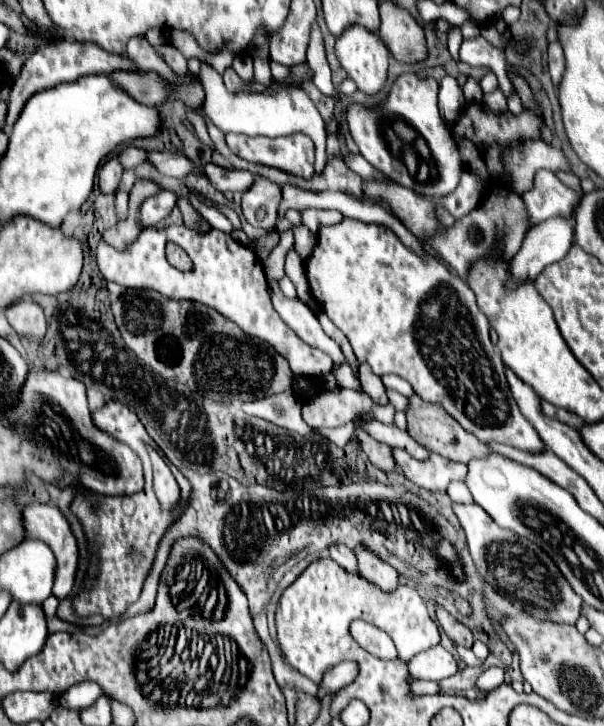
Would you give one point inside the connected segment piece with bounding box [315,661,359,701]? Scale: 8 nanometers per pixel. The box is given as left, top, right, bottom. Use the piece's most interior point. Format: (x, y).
(340, 676)

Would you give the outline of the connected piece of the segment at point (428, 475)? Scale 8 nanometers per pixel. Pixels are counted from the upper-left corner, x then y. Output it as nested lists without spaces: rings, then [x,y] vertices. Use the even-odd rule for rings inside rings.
[[[393,449],[391,453],[397,465],[397,471],[411,483],[425,487],[429,491],[445,491],[449,481],[465,477],[463,463],[441,459],[441,455],[431,455],[427,461],[417,461],[403,449]]]

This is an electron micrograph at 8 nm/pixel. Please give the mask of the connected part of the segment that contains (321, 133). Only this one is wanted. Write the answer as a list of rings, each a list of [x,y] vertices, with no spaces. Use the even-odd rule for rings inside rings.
[[[201,63],[201,81],[205,81],[205,107],[203,113],[223,131],[223,133],[243,133],[243,135],[263,135],[263,131],[267,133],[267,137],[281,137],[281,135],[291,135],[297,131],[303,131],[305,135],[309,135],[313,139],[313,143],[317,145],[317,165],[315,165],[315,173],[321,175],[327,163],[327,153],[325,153],[325,141],[327,141],[327,131],[325,131],[325,123],[319,115],[319,111],[315,109],[315,105],[311,103],[311,99],[307,97],[305,91],[301,89],[289,89],[289,91],[281,91],[275,95],[257,94],[257,93],[229,93],[225,89],[225,85],[219,79],[219,73],[215,69],[211,69],[209,65]]]

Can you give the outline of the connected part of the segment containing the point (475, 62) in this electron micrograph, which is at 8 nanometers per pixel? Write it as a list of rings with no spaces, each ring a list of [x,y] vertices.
[[[477,35],[461,43],[461,61],[472,67],[489,67],[499,81],[503,95],[509,99],[513,95],[513,83],[507,77],[507,61],[503,49],[489,43],[485,37]]]

